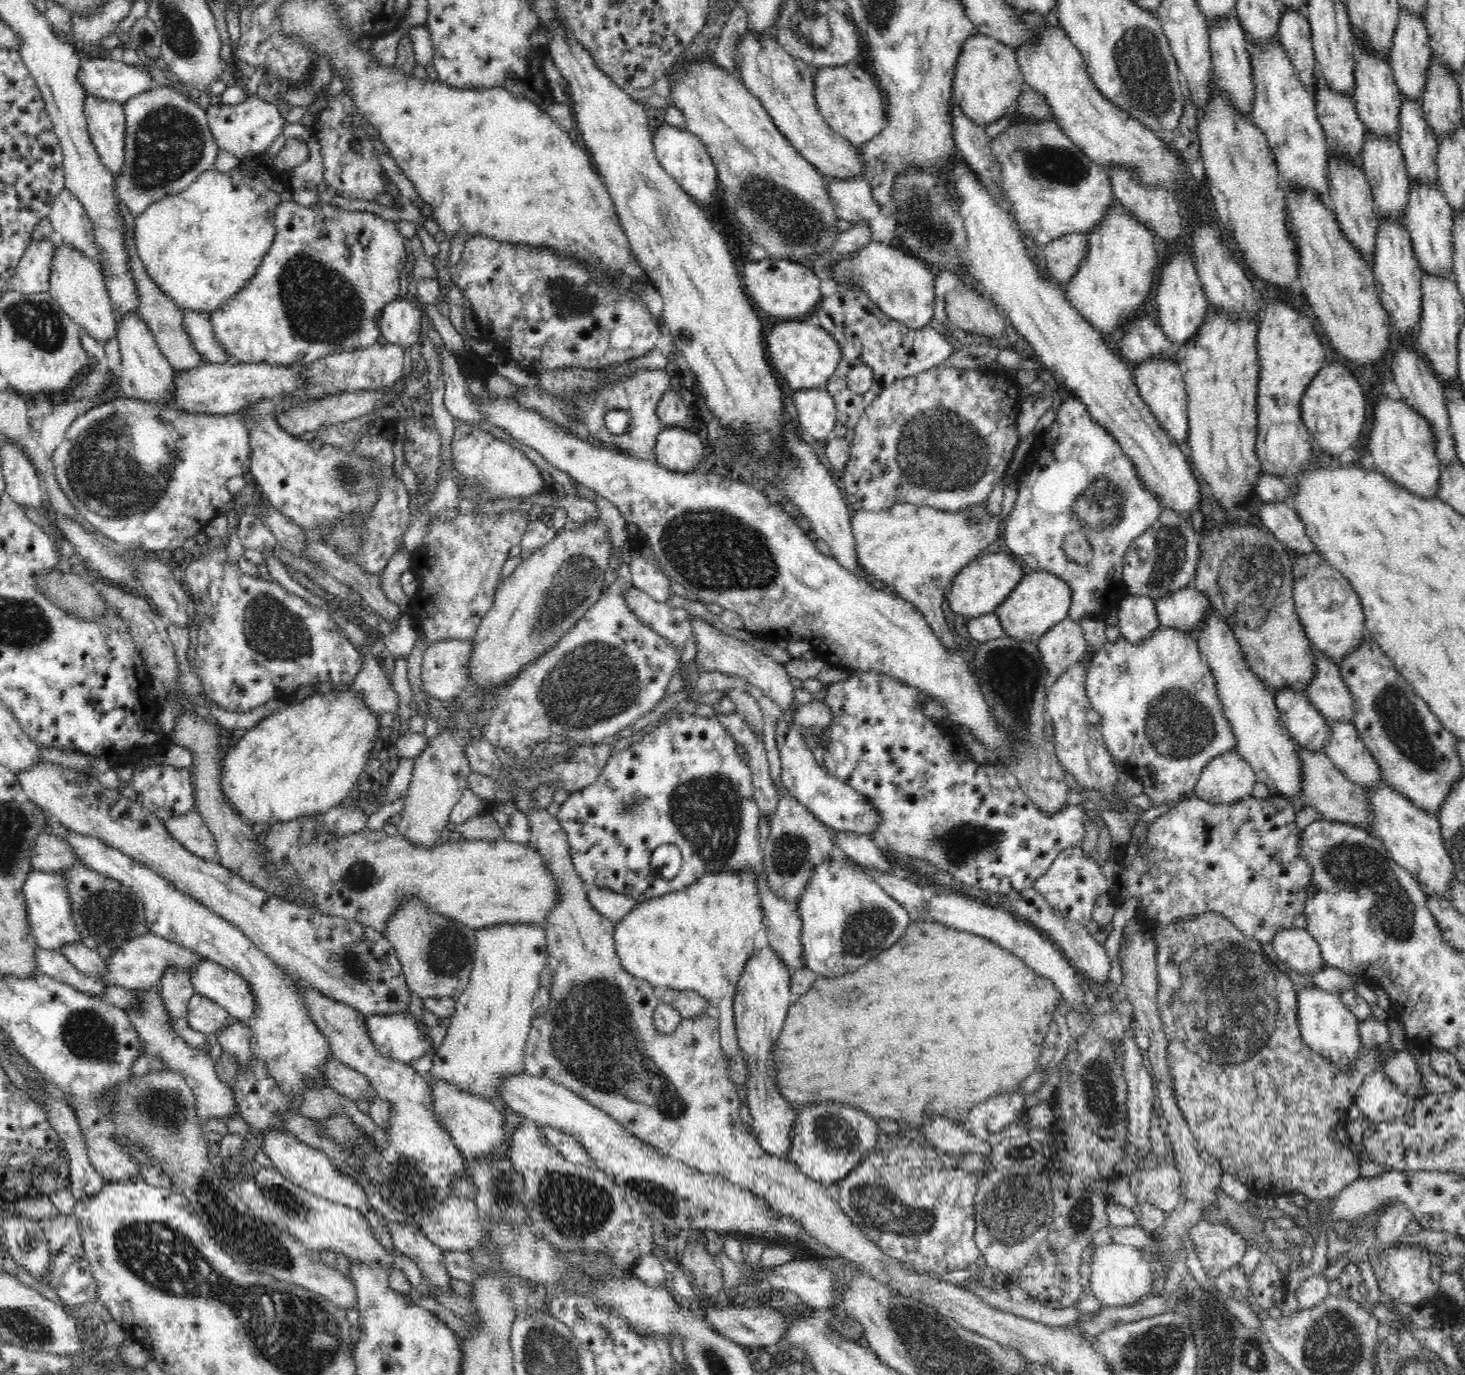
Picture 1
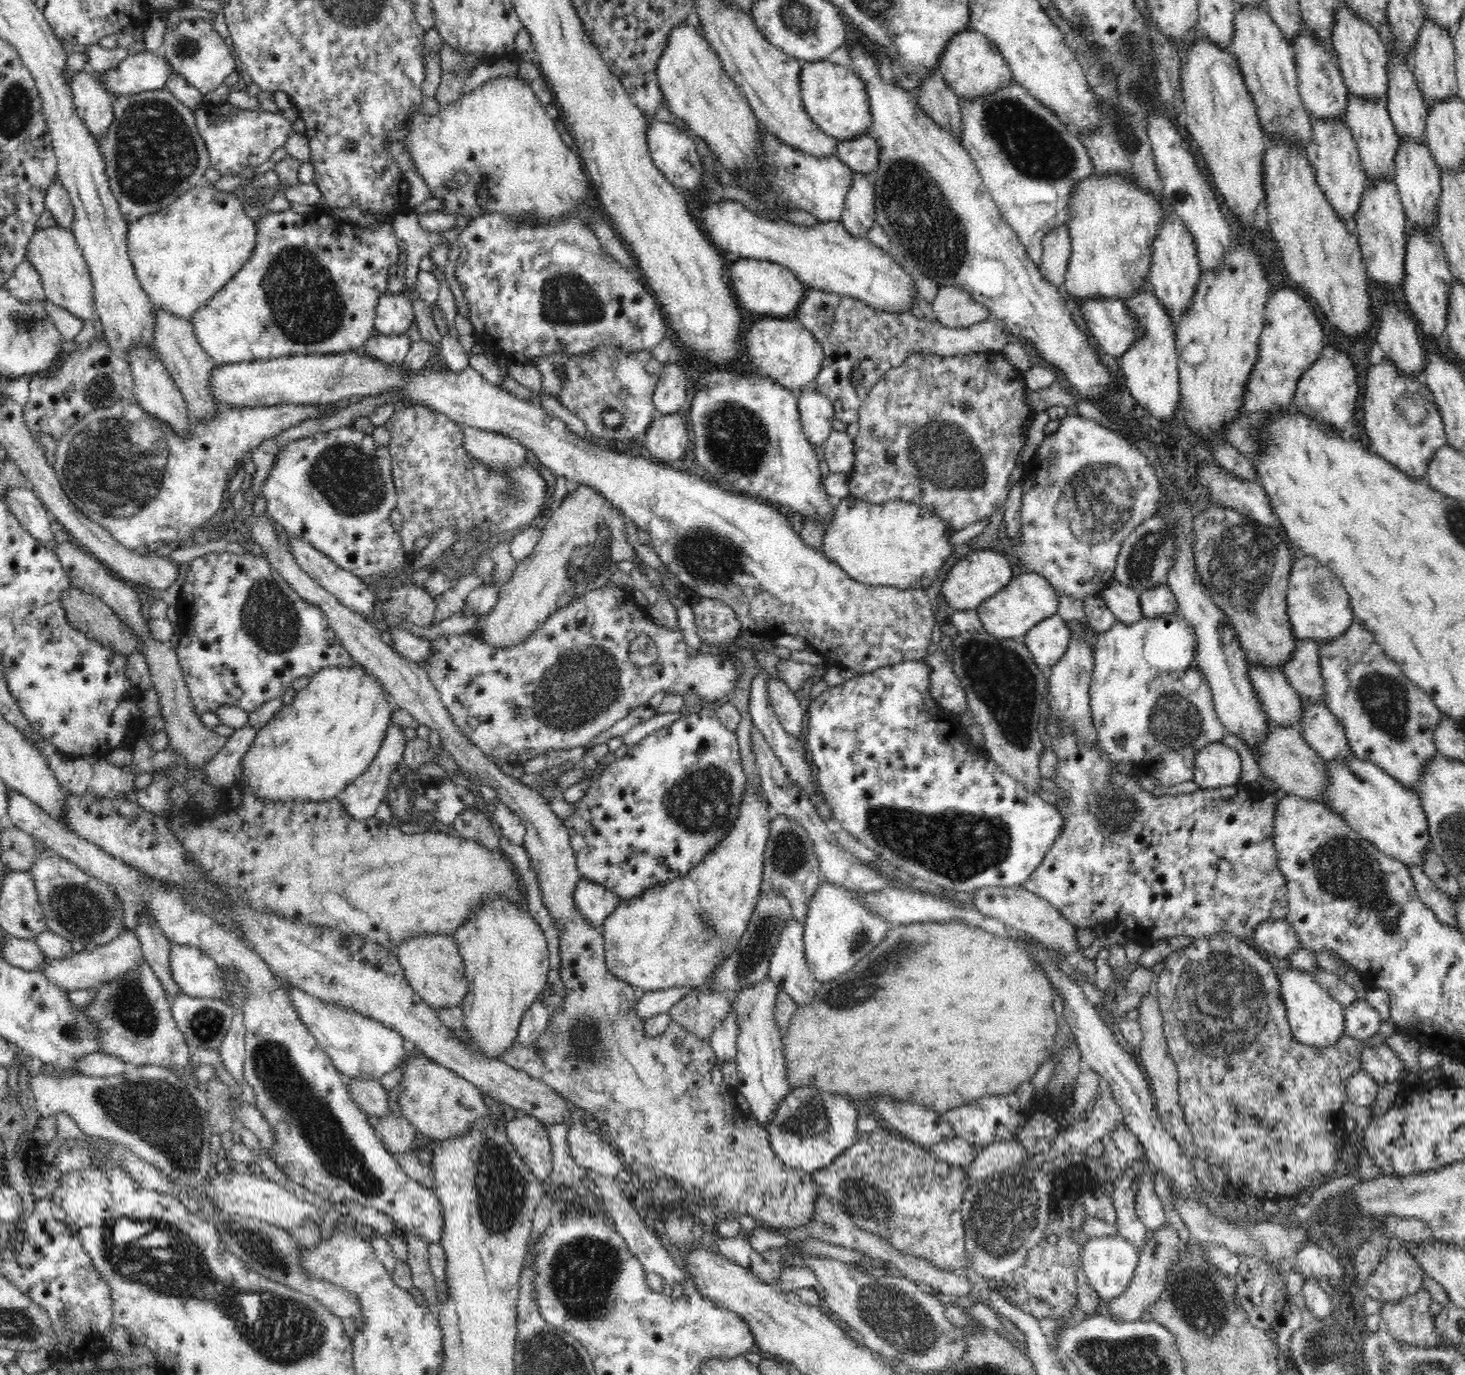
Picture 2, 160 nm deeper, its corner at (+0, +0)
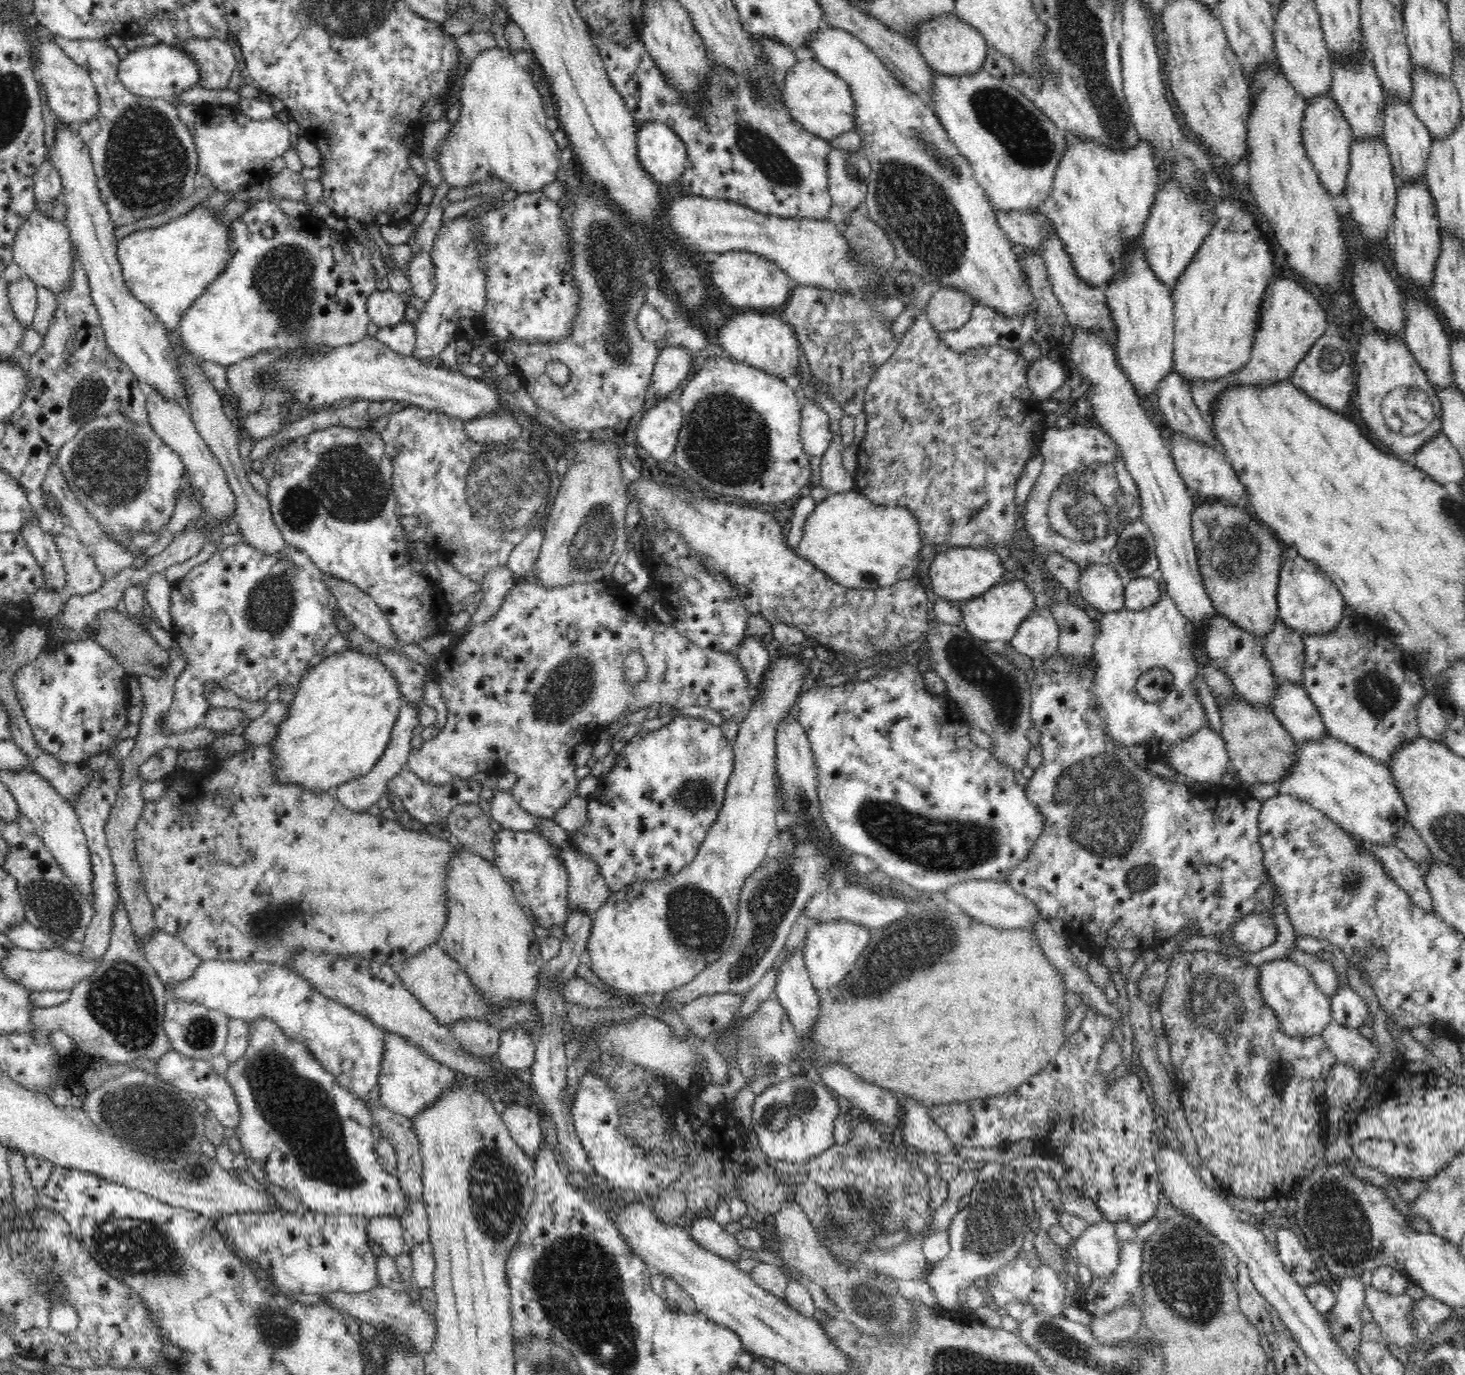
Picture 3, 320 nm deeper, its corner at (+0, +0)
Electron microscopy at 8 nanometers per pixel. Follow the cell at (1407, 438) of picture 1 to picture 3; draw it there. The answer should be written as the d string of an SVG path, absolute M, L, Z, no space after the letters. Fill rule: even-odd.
M1378 329L1372 332L1363 332L1358 342L1359 349L1354 350L1354 364L1356 366L1356 379L1358 380L1358 400L1360 400L1360 414L1364 424L1373 432L1378 444L1384 446L1384 452L1393 457L1415 457L1418 450L1428 442L1434 440L1434 436L1442 430L1442 407L1440 399L1436 397L1434 386L1427 380L1426 373L1414 358L1412 351L1406 346L1405 340L1400 335L1380 333ZM1417 387L1428 394L1434 404L1435 418L1428 428L1425 428L1418 435L1402 435L1394 432L1385 422L1382 415L1382 404L1384 398L1396 388Z

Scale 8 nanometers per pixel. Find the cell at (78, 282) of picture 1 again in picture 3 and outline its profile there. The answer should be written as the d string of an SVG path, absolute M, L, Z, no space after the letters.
M34 209L26 222L14 235L13 260L19 264L23 274L32 278L35 284L44 286L54 294L63 291L68 285L73 270L74 247L68 227L44 213Z

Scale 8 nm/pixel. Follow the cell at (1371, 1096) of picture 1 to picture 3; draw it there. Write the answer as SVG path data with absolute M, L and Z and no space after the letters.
M1336 1062L1331 1066L1331 1071L1325 1080L1327 1106L1347 1107L1352 1104L1360 1090L1360 1082L1359 1071L1344 1063Z

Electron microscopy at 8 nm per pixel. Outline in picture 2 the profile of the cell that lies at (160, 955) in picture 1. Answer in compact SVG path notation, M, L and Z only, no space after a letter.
M128 931L122 933L116 940L105 945L97 945L94 950L70 953L62 958L46 957L39 971L58 988L68 992L74 990L89 990L102 984L104 981L112 980L120 975L126 974L130 969L139 965L143 958L140 941L138 937Z

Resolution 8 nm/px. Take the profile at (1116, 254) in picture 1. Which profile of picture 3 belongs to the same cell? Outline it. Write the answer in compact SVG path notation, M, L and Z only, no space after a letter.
M1067 134L1066 139L1067 147L1054 173L1054 187L1036 212L1051 221L1072 259L1076 275L1089 286L1103 288L1124 268L1129 248L1136 243L1141 244L1141 234L1158 190L1156 155L1154 147L1142 138L1133 147L1121 151L1112 150L1092 139L1076 137L1074 143Z

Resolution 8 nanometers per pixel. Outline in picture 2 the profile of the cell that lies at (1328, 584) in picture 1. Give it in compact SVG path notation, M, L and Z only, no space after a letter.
M1300 555L1289 570L1287 613L1295 638L1310 639L1322 644L1335 639L1351 625L1354 614L1349 594L1342 581L1315 558Z

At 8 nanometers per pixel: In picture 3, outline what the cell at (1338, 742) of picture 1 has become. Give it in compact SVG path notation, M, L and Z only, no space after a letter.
M1278 680L1274 696L1271 698L1271 711L1278 717L1282 726L1296 743L1303 743L1305 740L1321 739L1324 735L1329 734L1317 706L1310 700L1306 689L1296 683Z

